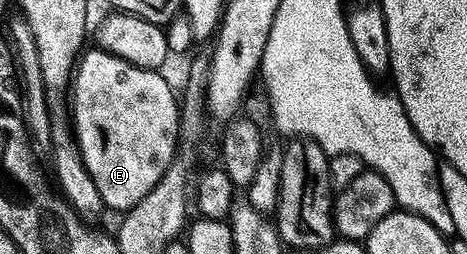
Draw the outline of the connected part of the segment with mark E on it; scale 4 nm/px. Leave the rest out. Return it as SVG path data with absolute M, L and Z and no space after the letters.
M102 48L88 49L73 74L75 133L83 162L108 211L126 212L141 204L161 184L179 149L181 102L162 73L142 70Z

